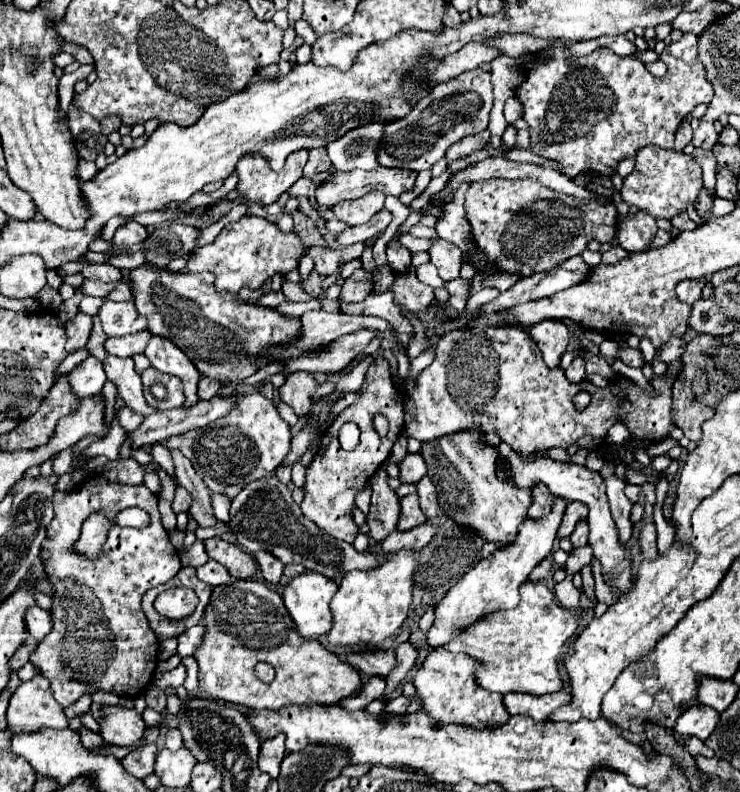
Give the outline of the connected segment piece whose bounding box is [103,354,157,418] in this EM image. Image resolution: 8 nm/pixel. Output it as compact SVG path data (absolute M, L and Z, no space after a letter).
M107 356L103 360L103 368L107 378L117 386L119 396L125 400L125 404L137 412L139 416L147 418L155 414L157 410L147 404L143 398L143 384L141 376L135 372L135 362L131 358L119 358L119 356Z

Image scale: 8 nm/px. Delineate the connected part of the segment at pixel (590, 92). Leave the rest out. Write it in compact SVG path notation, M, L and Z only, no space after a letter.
M685 34L679 42L669 44L661 52L661 60L669 68L663 78L655 78L635 56L619 56L607 46L597 48L587 56L573 58L569 54L567 42L569 40L559 38L547 48L547 52L539 50L539 56L525 68L525 80L515 90L515 96L525 108L523 118L529 122L531 152L561 162L563 172L569 178L575 178L585 168L611 176L621 158L635 156L637 150L647 144L657 144L665 150L671 150L681 120L697 104L709 104L713 98L713 86L705 80L703 64L697 60L695 34Z

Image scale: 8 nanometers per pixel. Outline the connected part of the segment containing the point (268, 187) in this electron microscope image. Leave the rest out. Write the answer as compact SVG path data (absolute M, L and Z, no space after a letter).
M297 150L287 158L281 172L273 172L271 168L267 168L263 158L243 156L243 160L239 160L237 164L239 184L235 190L249 202L257 202L263 206L273 204L303 176L307 158L307 150Z

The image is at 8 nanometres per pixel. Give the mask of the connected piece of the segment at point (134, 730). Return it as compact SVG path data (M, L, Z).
M105 708L105 718L101 722L99 734L105 742L115 746L131 746L131 742L139 742L145 736L147 724L135 712L135 708Z

